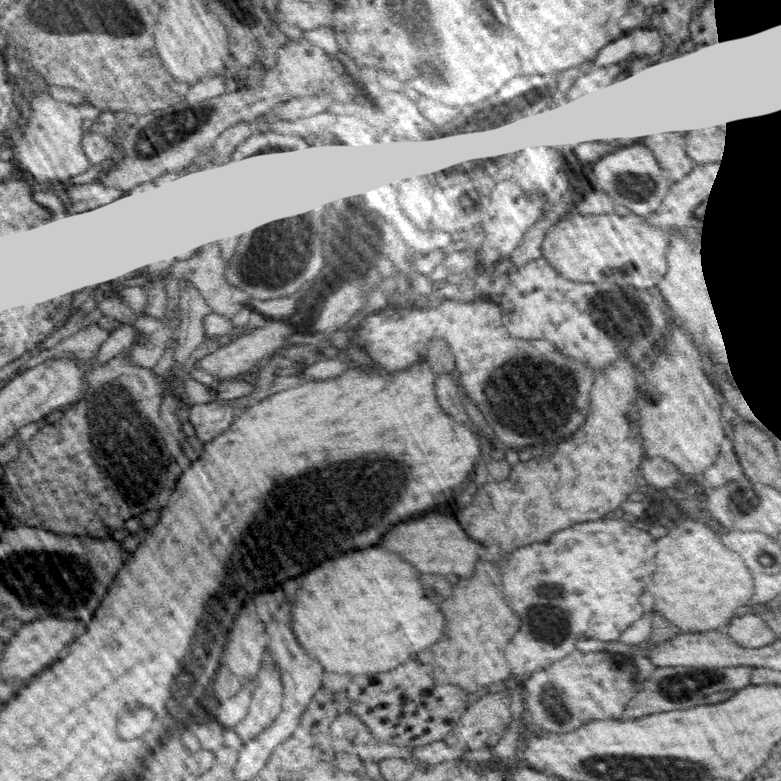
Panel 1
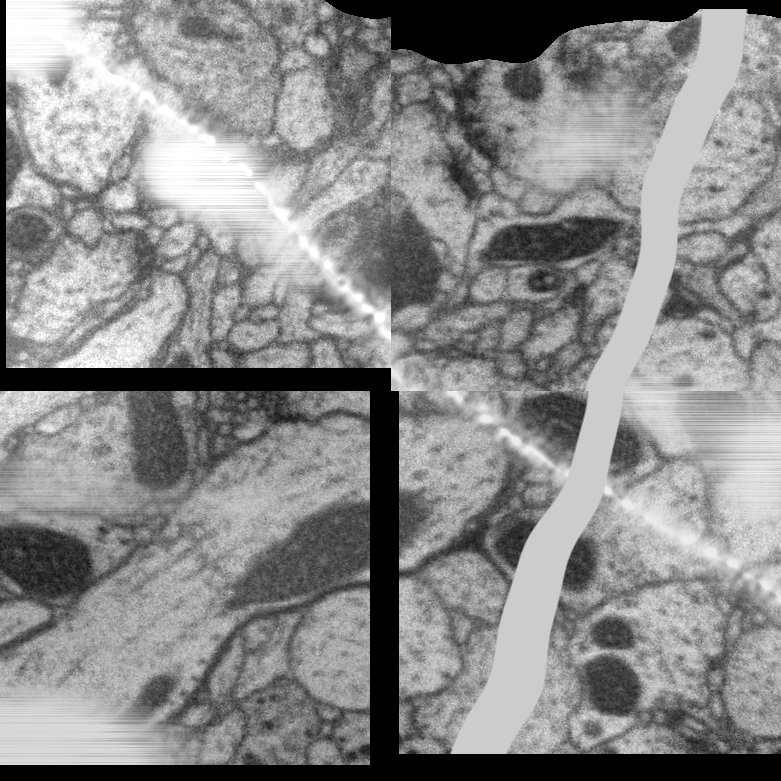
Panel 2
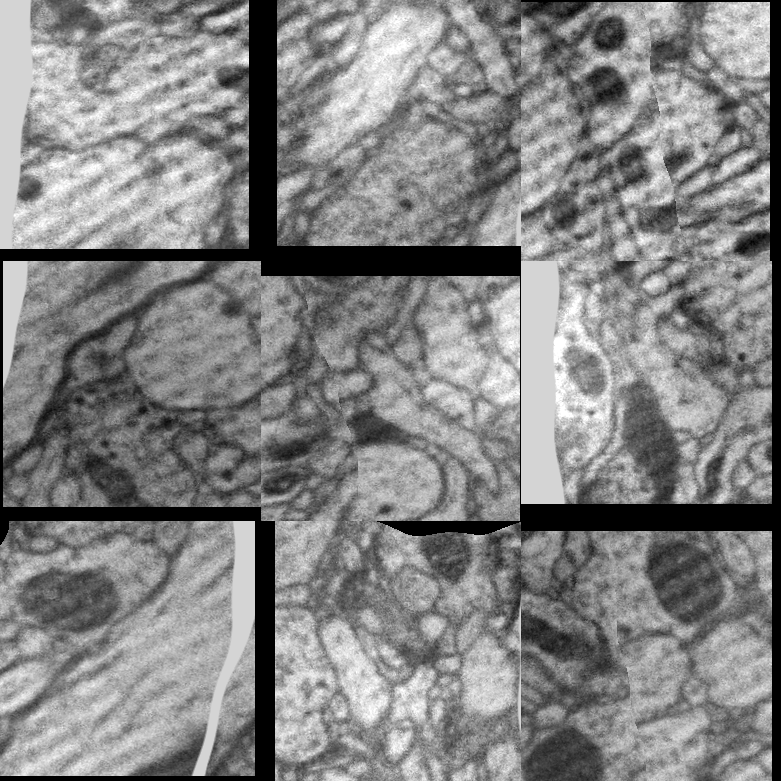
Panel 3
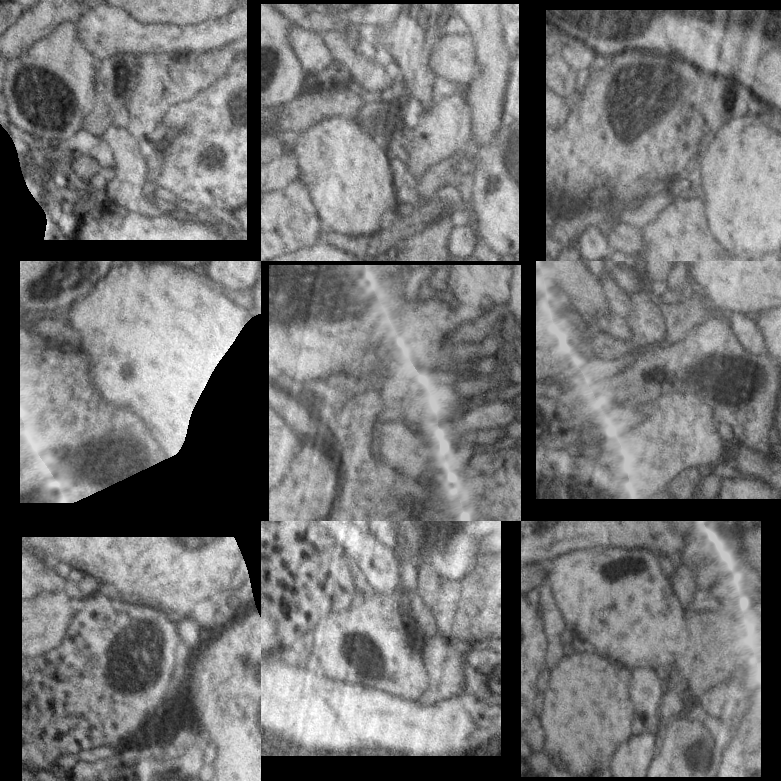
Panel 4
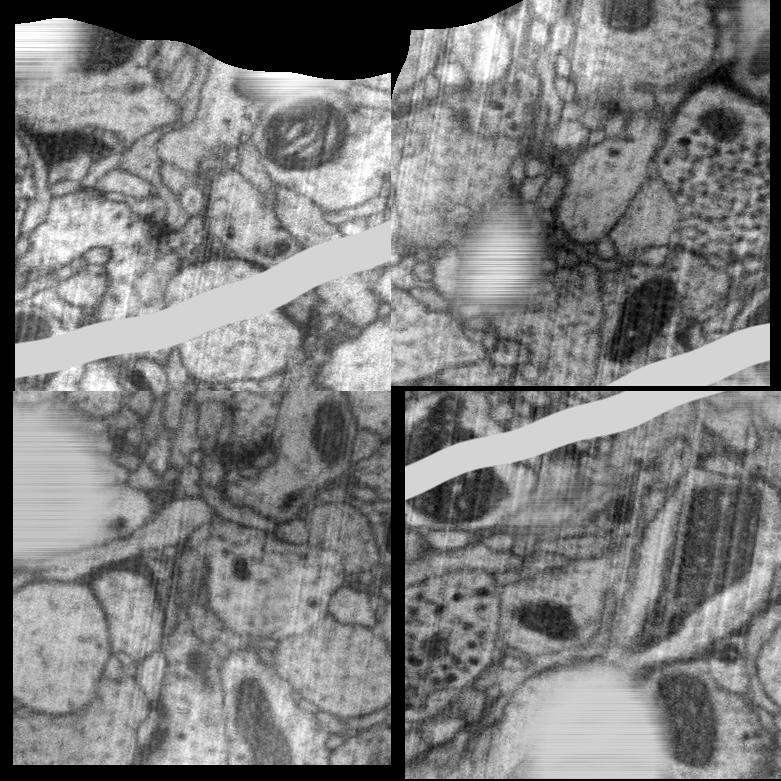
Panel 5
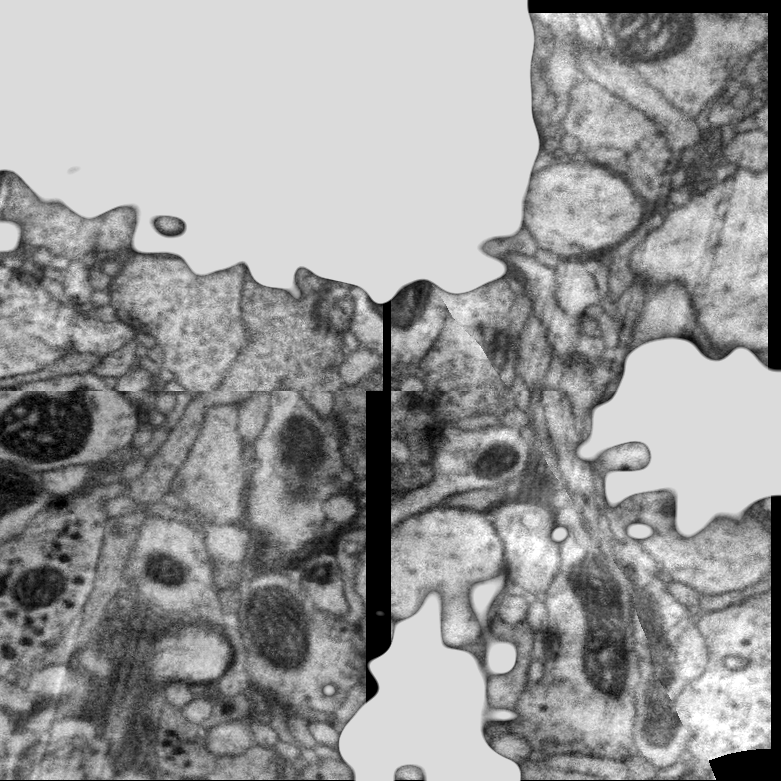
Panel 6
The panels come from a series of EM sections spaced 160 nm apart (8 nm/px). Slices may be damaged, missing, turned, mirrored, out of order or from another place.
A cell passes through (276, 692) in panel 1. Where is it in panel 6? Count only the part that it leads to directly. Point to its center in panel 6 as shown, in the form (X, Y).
(252, 775)

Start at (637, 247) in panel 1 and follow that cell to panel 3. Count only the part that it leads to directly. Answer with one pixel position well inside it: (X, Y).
(382, 483)

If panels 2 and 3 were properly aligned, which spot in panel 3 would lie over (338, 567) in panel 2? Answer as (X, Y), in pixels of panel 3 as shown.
(148, 270)

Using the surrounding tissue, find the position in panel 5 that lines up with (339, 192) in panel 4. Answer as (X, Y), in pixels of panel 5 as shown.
(259, 351)

